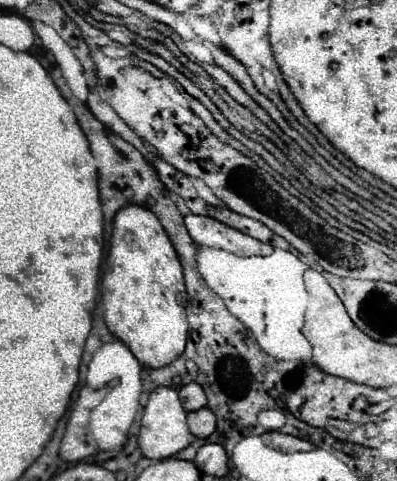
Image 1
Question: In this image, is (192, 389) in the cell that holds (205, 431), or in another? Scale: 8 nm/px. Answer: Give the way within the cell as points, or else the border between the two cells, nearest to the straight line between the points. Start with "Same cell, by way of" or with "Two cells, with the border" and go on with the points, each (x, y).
Two cells, with the border (187, 413), (193, 412), (194, 410), (200, 410), (200, 408), (207, 407)

